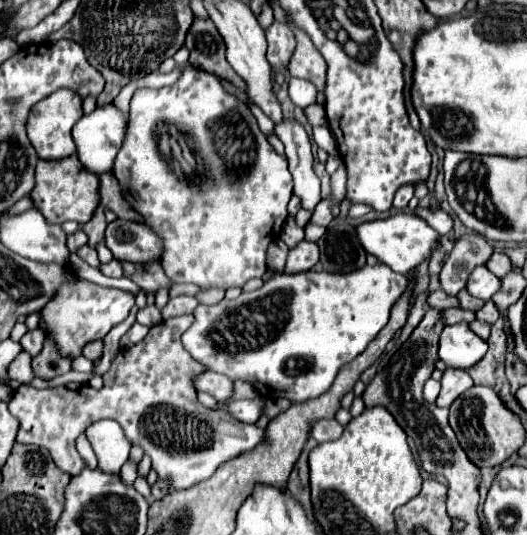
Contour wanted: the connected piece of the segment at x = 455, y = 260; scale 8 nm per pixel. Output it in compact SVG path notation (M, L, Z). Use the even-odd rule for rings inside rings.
M477 234L463 236L461 240L457 240L453 252L449 254L441 270L441 288L447 294L457 296L467 286L467 280L473 268L479 264L485 264L491 252L493 248L489 246L489 242Z

